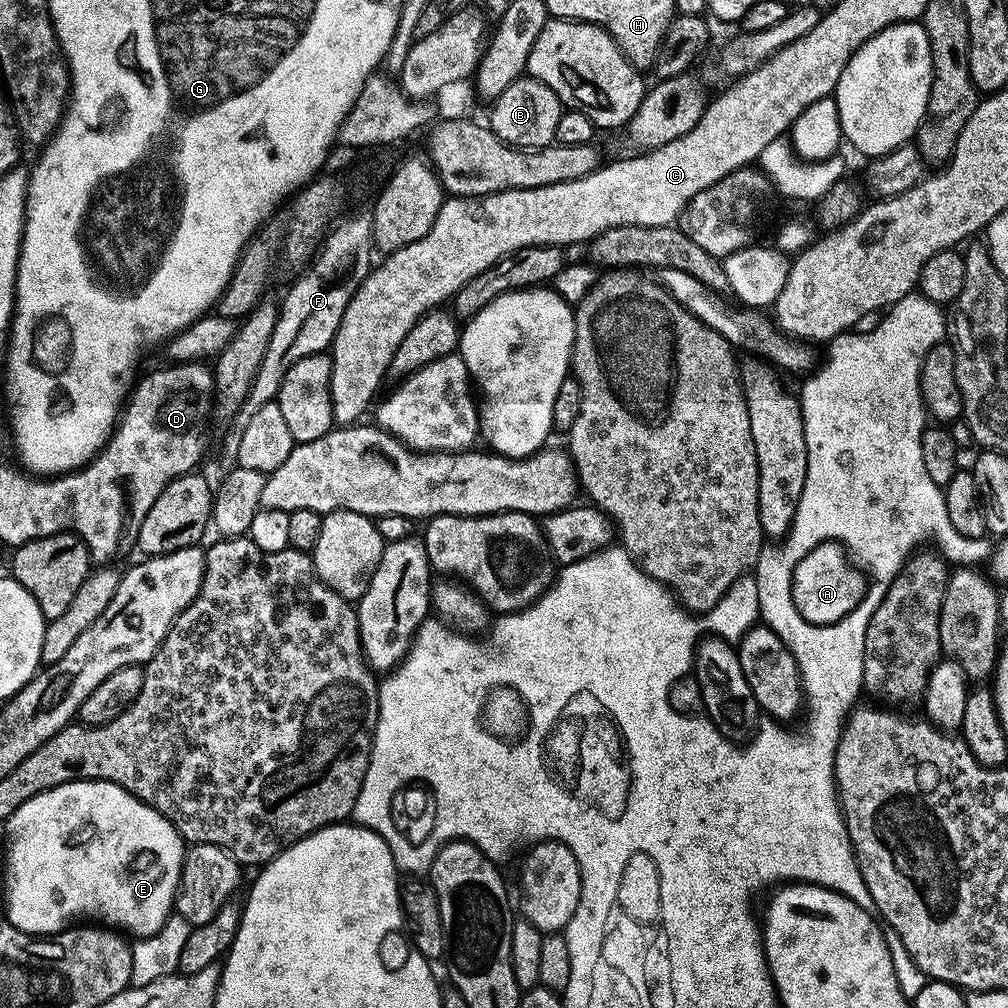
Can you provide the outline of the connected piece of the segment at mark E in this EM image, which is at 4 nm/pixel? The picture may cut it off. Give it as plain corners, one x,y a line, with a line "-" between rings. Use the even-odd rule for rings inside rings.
80,780
76,784
56,788
52,792
26,802
26,806
19,808
7,820
6,828
8,828
8,905
6,905
6,911
9,922
18,930
25,932
27,936
52,938
71,929
74,922
83,921
80,920
83,916
101,916
105,920
101,920
105,925
115,926
127,933
129,937
150,937
158,934
176,912
176,900
183,878
186,842
180,837
176,827
165,816
158,814
158,810
154,810
149,804
143,804
137,796
131,796
129,792
122,790
116,784
107,784
97,780
94,782

